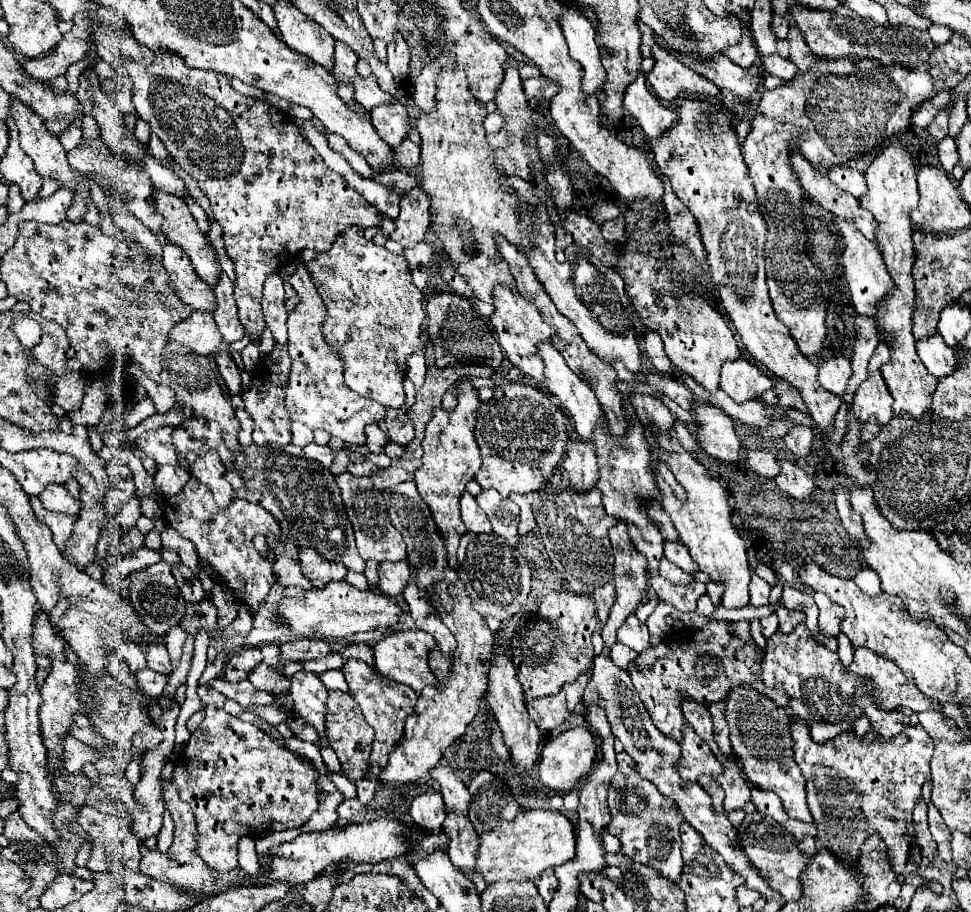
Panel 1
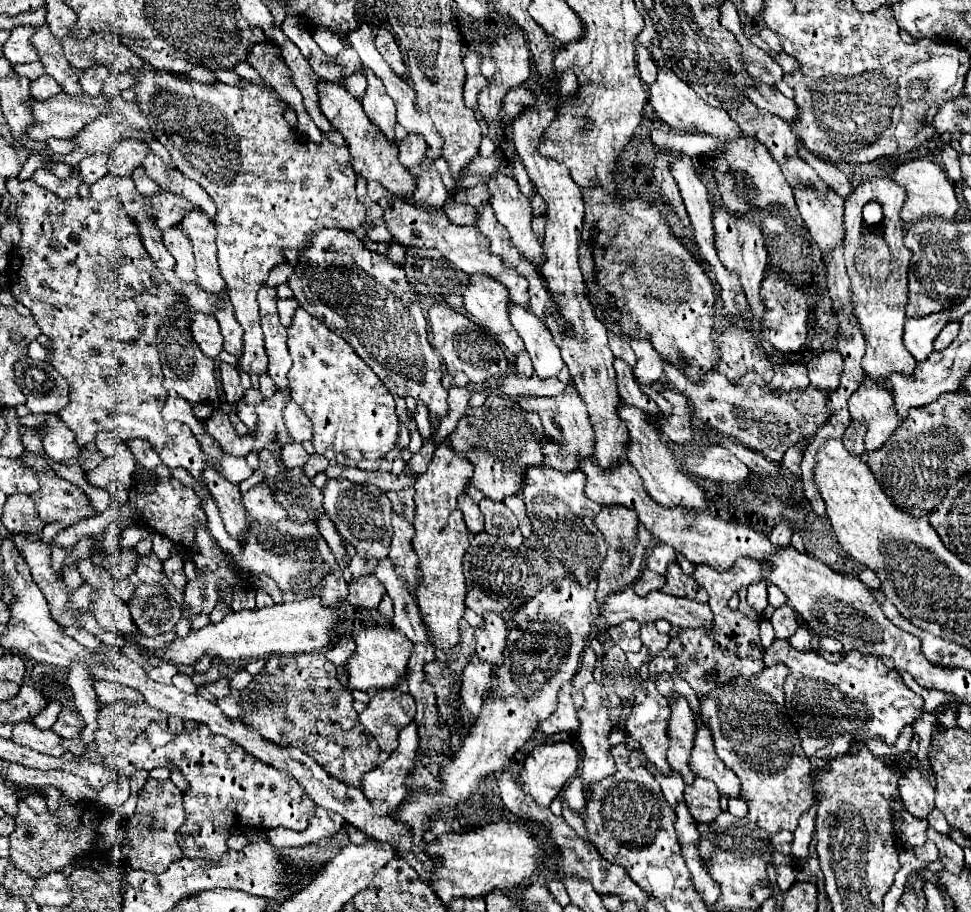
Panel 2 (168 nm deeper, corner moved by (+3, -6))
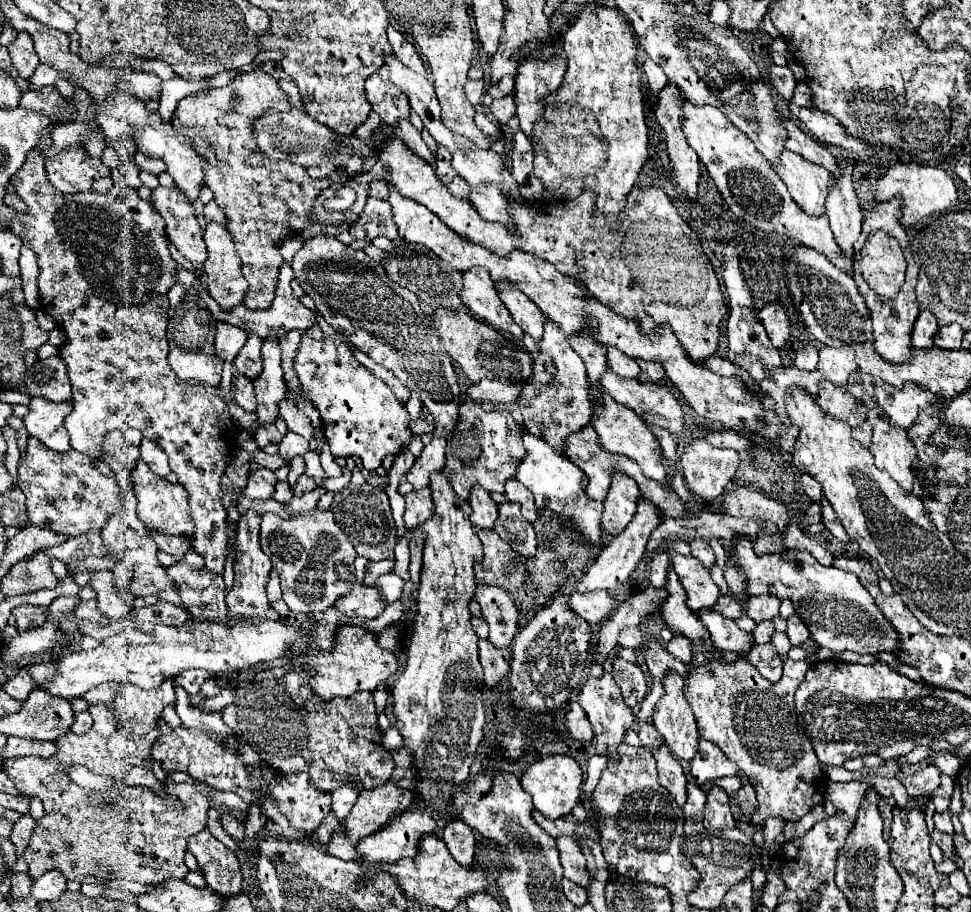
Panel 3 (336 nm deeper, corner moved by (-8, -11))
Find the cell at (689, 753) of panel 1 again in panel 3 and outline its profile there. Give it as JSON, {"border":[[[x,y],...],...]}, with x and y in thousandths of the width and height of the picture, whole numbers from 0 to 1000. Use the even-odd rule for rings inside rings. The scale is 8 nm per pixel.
{"border":[[[688,737],[682,750],[686,761],[676,774],[674,796],[684,807],[690,825],[698,833],[711,836],[717,827],[721,805],[717,800],[715,783],[704,765],[704,746],[696,737]]]}

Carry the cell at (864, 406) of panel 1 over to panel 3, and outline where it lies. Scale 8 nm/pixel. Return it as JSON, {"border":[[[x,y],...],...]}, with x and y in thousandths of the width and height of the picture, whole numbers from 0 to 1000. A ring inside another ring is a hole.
{"border":[[[894,450],[894,463],[900,469],[896,496],[900,498],[900,509],[912,515],[933,539],[939,539],[941,522],[939,511],[943,504],[943,489],[931,469],[921,469],[910,450]]]}

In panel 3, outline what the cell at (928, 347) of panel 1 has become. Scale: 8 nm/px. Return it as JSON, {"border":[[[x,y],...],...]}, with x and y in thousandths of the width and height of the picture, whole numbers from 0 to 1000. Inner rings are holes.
{"border":[[[956,340],[947,342],[947,346],[941,355],[941,362],[939,362],[939,379],[943,384],[956,384],[960,379],[960,371],[964,368],[964,362],[968,362],[968,360],[964,355],[962,344]]]}

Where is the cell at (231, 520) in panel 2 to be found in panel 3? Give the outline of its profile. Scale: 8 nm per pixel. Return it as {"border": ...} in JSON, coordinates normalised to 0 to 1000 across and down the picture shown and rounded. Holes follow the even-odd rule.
{"border":[[[253,559],[251,566],[247,568],[245,572],[245,579],[243,579],[243,594],[245,594],[245,603],[247,603],[247,610],[245,614],[241,616],[241,627],[243,627],[243,634],[241,634],[241,643],[239,647],[235,649],[233,654],[233,664],[237,669],[237,675],[245,678],[245,675],[260,675],[260,678],[270,678],[274,675],[274,669],[278,667],[278,660],[274,656],[274,636],[276,636],[276,629],[280,625],[280,616],[278,612],[270,605],[268,601],[268,592],[266,592],[266,583],[268,583],[268,564],[262,561],[262,559]]]}

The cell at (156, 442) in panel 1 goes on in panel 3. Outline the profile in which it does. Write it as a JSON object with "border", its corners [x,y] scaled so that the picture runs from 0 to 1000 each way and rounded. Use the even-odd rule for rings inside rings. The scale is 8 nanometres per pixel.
{"border":[[[148,480],[148,482],[146,482],[146,489],[144,489],[144,500],[146,500],[146,504],[157,513],[159,520],[171,522],[171,520],[175,518],[173,500],[169,498],[169,493],[165,493],[165,489],[161,489],[161,485]]]}

